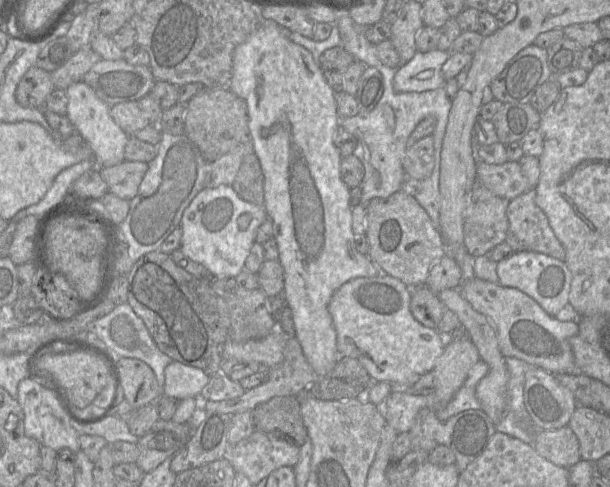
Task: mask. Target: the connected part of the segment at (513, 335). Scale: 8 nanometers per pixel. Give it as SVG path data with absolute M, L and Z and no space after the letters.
M476 277L465 280L459 287L461 296L474 310L485 315L494 326L502 355L514 357L552 374L575 370L570 338L578 333L575 315L550 316L530 296L522 291Z

